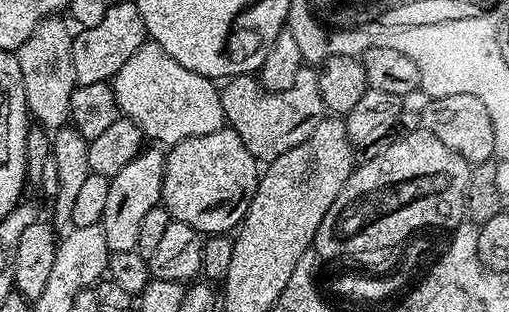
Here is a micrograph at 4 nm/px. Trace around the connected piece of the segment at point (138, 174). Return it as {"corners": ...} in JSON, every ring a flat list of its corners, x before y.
{"corners":[[141,150,130,165,110,178,110,193,106,196,106,213,100,219,100,227,106,233,106,245,109,252,135,251,138,245,138,233,142,220,150,209,161,206,164,193,165,152]]}

